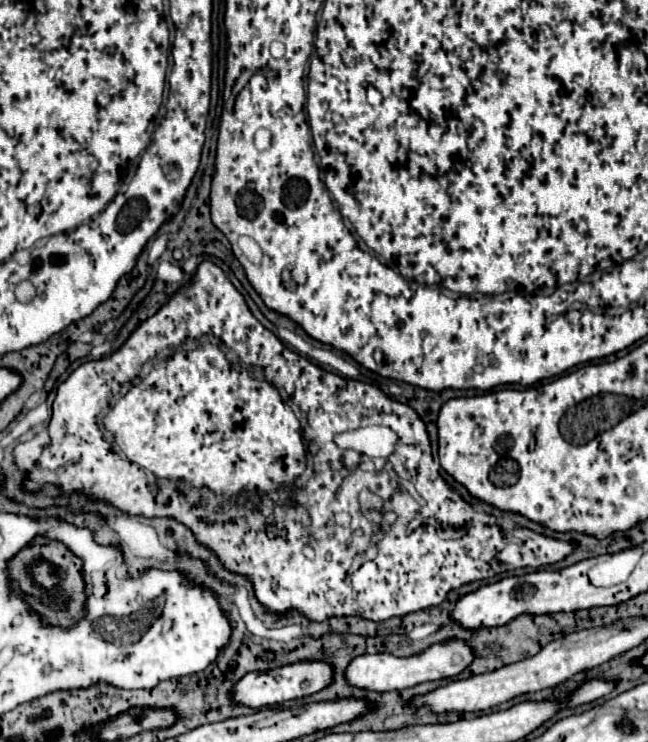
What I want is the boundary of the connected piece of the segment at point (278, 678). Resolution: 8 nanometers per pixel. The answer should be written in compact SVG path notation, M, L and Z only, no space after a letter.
M323 661L293 663L293 665L277 667L277 669L271 669L271 671L253 671L253 673L243 675L243 679L239 679L235 683L231 699L235 699L237 705L245 705L245 707L251 707L251 709L263 709L263 707L281 705L285 701L317 693L329 683L331 683L331 667L327 663L323 663Z

